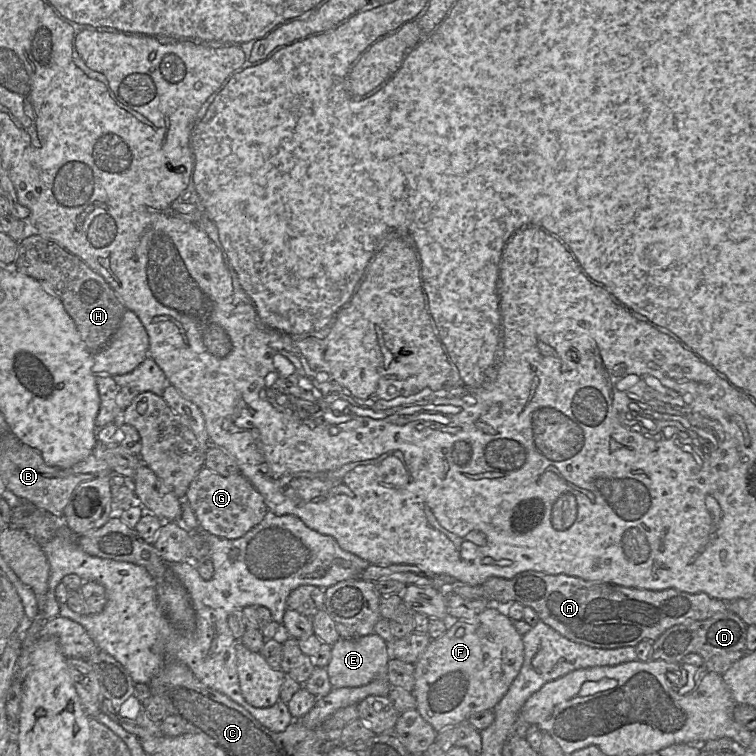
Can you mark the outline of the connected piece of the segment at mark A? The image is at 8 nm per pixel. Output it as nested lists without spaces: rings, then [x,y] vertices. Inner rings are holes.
[[[534,570],[521,572],[511,579],[493,576],[482,585],[490,595],[491,605],[506,607],[511,602],[519,602],[534,609],[541,621],[567,639],[600,649],[635,647],[643,640],[655,641],[675,625],[711,618],[728,611],[729,606],[706,593],[630,588]]]

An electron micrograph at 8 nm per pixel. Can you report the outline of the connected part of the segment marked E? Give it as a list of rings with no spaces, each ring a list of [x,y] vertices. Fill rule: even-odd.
[[[375,633],[353,639],[340,638],[332,645],[331,659],[326,667],[332,687],[359,687],[370,683],[379,675],[384,675],[391,658],[387,644]]]

